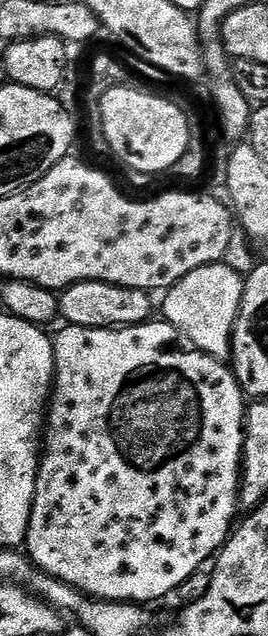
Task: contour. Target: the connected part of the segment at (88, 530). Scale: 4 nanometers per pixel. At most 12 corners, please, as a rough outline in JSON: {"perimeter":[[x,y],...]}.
{"perimeter":[[164,319],[52,338],[24,548],[175,592],[235,528],[247,398]]}

